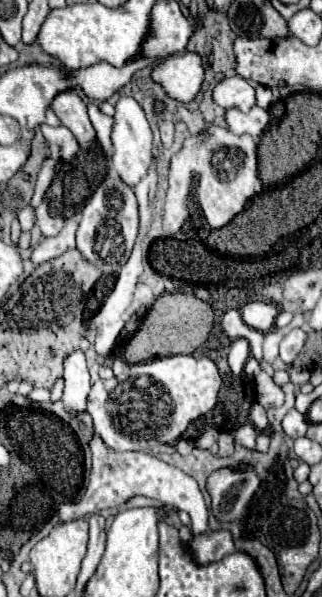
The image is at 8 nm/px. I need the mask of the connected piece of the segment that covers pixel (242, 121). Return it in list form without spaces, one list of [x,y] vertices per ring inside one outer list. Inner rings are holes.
[[[257,105],[247,113],[243,113],[239,109],[227,109],[225,121],[233,133],[237,133],[237,135],[247,133],[255,139],[261,139],[265,127],[269,125],[269,113]]]

